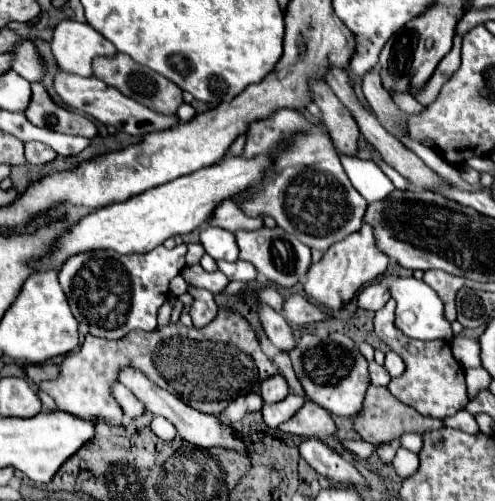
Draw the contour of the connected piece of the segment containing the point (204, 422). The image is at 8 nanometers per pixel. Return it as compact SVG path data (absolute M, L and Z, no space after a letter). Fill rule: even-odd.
M125 366L125 368L119 370L117 380L119 380L121 384L125 384L125 386L143 402L143 406L145 406L147 410L151 410L151 412L157 414L157 416L167 418L167 420L177 428L177 432L179 432L179 436L181 436L183 440L187 440L187 442L191 442L191 444L195 444L195 446L199 446L199 448L223 446L223 448L233 448L233 450L237 450L237 452L243 452L243 442L241 442L241 438L239 438L235 432L231 432L229 426L221 424L215 416L203 414L203 412L187 406L187 404L181 402L175 394L171 394L171 392L159 388L155 382L151 382L141 370L131 368L131 366ZM223 432L225 432L227 436L223 436Z

